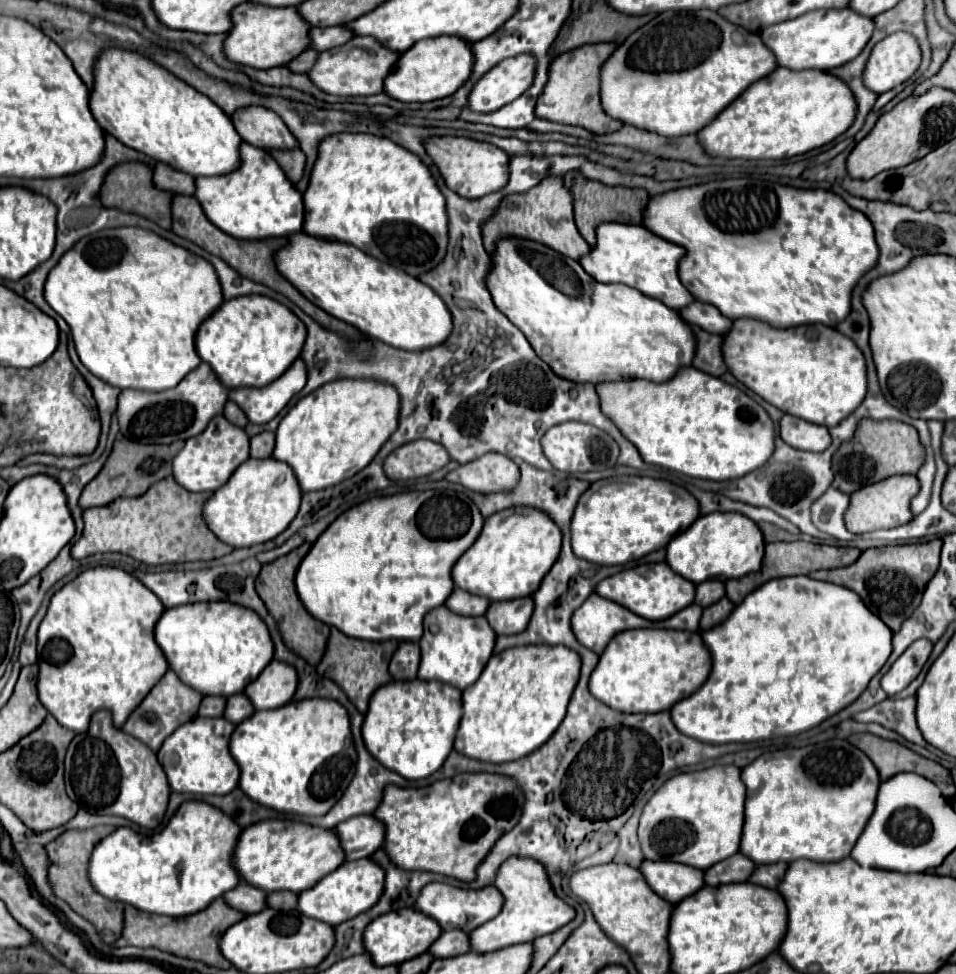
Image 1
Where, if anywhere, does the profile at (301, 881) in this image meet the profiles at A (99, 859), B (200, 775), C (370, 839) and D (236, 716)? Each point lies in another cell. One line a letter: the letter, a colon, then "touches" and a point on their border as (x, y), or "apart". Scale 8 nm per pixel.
A: touches (237, 869)
B: apart
C: touches (339, 844)
D: apart

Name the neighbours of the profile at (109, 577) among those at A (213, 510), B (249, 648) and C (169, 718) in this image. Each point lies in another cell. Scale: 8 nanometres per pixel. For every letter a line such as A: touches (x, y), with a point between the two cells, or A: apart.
A: apart
B: touches (158, 643)
C: touches (144, 698)

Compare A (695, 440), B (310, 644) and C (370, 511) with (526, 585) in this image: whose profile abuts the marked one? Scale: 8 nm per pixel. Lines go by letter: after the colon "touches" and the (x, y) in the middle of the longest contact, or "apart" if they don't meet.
A: apart
B: apart
C: touches (463, 553)

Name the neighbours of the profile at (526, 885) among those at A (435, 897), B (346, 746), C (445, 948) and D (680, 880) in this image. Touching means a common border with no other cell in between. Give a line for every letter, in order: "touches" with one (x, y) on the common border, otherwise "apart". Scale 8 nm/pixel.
A: touches (498, 912)
B: apart
C: touches (470, 942)
D: apart

